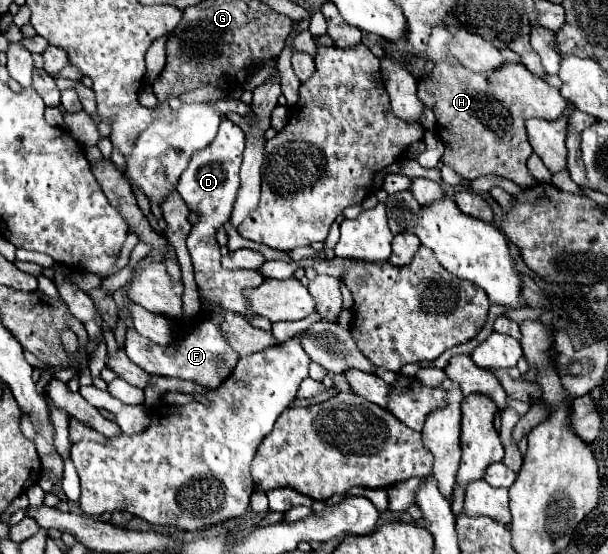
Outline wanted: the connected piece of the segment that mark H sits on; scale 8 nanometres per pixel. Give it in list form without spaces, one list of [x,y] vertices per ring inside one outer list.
[[[510,61],[502,63],[498,71],[490,71],[490,75],[474,73],[462,65],[450,67],[450,63],[438,63],[428,73],[428,77],[418,83],[418,99],[436,115],[436,131],[446,147],[442,157],[444,165],[452,167],[462,179],[468,181],[482,175],[498,175],[514,181],[518,187],[526,187],[526,157],[520,157],[520,137],[524,137],[520,135],[520,123],[530,117],[554,121],[566,109],[566,99],[556,87],[548,85],[544,79],[534,77],[524,65]]]

